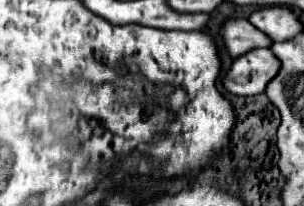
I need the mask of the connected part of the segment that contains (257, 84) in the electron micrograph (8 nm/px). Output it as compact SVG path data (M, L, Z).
M253 49L233 61L223 85L235 95L259 95L277 73L279 59L271 55L271 49Z

